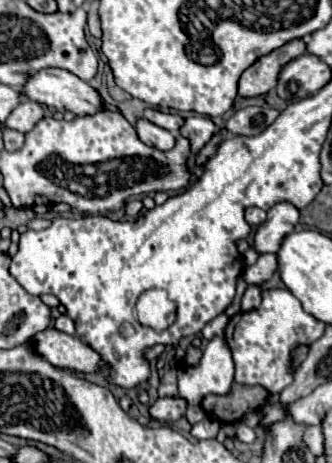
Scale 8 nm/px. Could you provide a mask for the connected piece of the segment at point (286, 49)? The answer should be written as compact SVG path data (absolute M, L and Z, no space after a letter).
M292 39L290 43L270 51L268 55L264 55L256 63L252 63L242 73L240 85L238 85L238 93L242 97L258 97L258 95L268 93L270 89L276 87L282 67L288 61L300 57L302 53L306 53L306 43L302 39Z

